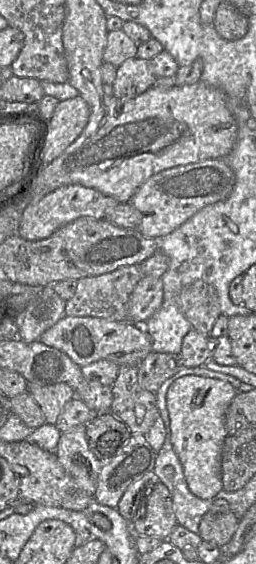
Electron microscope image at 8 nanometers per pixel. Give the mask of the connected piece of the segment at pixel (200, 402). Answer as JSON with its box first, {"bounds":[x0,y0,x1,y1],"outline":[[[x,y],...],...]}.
{"bounds":[166,375,239,499],"outline":[[[196,375],[175,380],[166,394],[170,420],[170,441],[184,471],[191,493],[211,499],[222,491],[222,449],[226,436],[226,412],[239,391],[230,383]]]}

